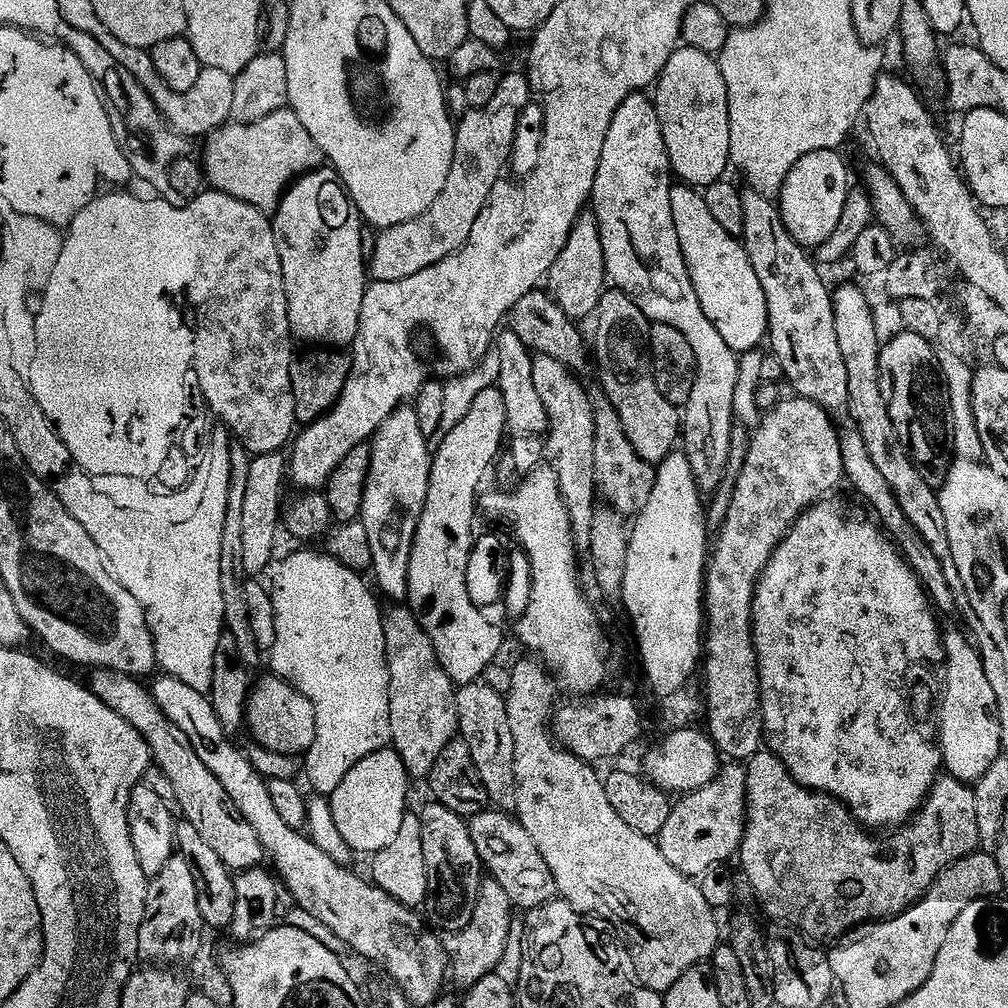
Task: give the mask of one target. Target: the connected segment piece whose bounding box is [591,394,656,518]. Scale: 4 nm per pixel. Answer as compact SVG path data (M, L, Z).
M593 395L591 402L594 409L594 470L599 499L621 516L635 517L644 509L646 502L650 502L656 481L656 468L646 463L634 450L634 446L630 446L622 422L607 396Z

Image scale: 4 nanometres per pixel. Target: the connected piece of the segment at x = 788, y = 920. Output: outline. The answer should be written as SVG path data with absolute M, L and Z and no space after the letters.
M761 750L758 754L754 754L751 760L747 761L744 786L746 789L746 823L744 825L744 841L740 843L738 853L738 861L740 860L741 866L744 867L744 876L748 879L748 884L752 887L757 902L764 907L765 914L770 919L776 920L772 922L779 922L781 925L803 934L812 942L820 942L816 940L832 940L831 942L836 942L862 924L886 920L900 915L928 891L930 885L940 877L940 873L946 871L949 866L961 860L962 857L971 856L973 852L980 848L977 813L974 807L974 788L965 781L955 780L947 774L941 775L933 784L932 791L924 797L920 811L903 826L897 827L887 834L873 834L855 820L852 813L849 812L847 804L835 800L833 796L828 796L825 792L813 792L810 788L803 788L790 774L790 770L786 770L786 766L771 750Z

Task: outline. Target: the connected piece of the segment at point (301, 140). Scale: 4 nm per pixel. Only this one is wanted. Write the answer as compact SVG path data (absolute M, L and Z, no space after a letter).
M288 106L278 112L272 112L266 118L255 120L253 124L229 122L211 133L206 143L208 149L204 152L204 158L202 157L202 165L207 183L215 191L230 194L265 214L275 213L280 205L280 197L288 191L290 185L307 172L315 172L326 160L320 152L320 147L314 142L314 138L310 138L306 126L302 126L302 118L298 118L298 114L294 114Z

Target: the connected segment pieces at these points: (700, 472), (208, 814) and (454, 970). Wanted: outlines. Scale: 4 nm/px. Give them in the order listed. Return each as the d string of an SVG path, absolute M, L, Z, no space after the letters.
M633 94L628 96L626 102L622 102L622 106L618 106L618 110L610 122L610 130L606 134L606 142L602 146L602 158L598 166L594 190L590 197L590 208L598 222L600 241L602 242L602 250L604 251L604 271L607 279L611 281L611 283L613 280L613 282L616 283L613 285L615 285L619 291L625 292L638 306L638 310L642 310L642 314L648 317L649 321L665 324L666 326L674 326L674 330L678 330L678 334L682 334L682 338L686 338L686 342L690 342L690 350L694 350L696 377L694 378L694 390L690 390L690 402L682 410L682 451L686 459L690 462L690 470L696 479L697 488L700 489L701 493L713 494L718 490L719 483L723 480L724 468L727 466L727 458L731 450L731 419L733 417L734 389L735 386L737 386L740 357L734 350L730 350L730 346L726 346L722 334L718 334L718 330L714 330L714 322L710 322L710 318L706 318L706 314L698 302L698 294L694 290L694 282L688 273L686 258L682 254L682 246L678 242L678 230L674 226L674 214L670 210L670 194L674 187L672 163L668 157L668 151L666 150L666 142L662 134L660 119L656 113L655 103L653 103L649 97L647 100L644 96L647 95Z
M96 670L91 673L91 676L92 693L102 702L106 702L106 706L110 706L114 714L126 718L126 722L130 722L130 726L134 726L138 734L142 734L142 738L152 751L152 758L159 775L163 779L164 776L168 779L168 784L176 795L175 807L178 812L180 807L180 812L184 815L181 817L187 824L194 826L198 834L202 834L202 839L212 847L214 854L218 854L218 858L222 858L228 871L239 874L248 869L261 867L265 863L266 853L262 842L258 840L258 834L254 834L254 826L250 826L250 822L246 822L246 818L238 814L234 802L230 802L230 794L222 790L222 782L218 782L218 778L214 778L214 774L206 770L202 758L194 754L182 730L178 730L178 726L174 726L174 722L166 718L166 714L158 706L151 691L145 687L143 689L137 677L126 676L123 672Z
M481 879L478 898L474 902L474 914L469 925L457 935L456 946L452 949L450 958L450 974L460 989L467 990L482 978L495 973L505 954L510 926L514 923L512 912L514 913L514 905L510 894L506 894L506 890L502 890L496 880Z

